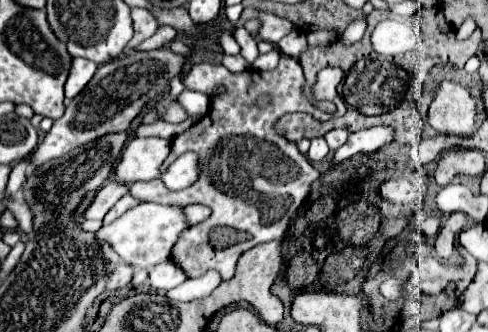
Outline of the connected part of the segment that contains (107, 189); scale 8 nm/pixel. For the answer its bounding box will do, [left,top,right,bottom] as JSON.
[85,180,129,220]

